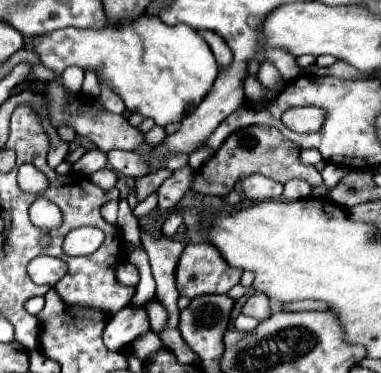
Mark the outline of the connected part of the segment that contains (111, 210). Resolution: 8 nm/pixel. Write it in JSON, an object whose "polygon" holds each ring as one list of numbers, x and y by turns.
{"polygon":[[118,200,106,202,106,206,102,206,102,218,110,224,116,224,116,216,118,216]]}

